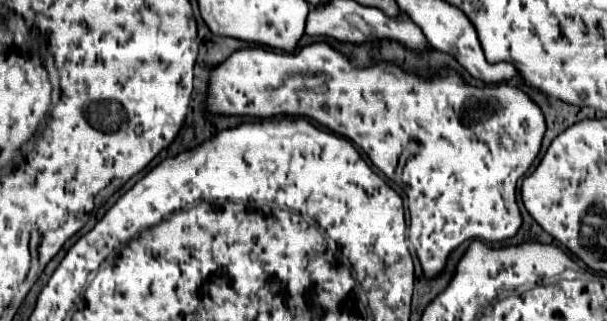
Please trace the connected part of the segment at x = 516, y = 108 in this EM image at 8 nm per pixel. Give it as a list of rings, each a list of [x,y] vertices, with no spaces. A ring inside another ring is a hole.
[[[325,41],[305,45],[299,53],[269,51],[261,45],[237,49],[223,63],[209,69],[203,113],[207,119],[269,119],[277,115],[303,115],[353,141],[369,155],[371,163],[385,173],[387,179],[407,187],[403,191],[407,193],[411,216],[409,239],[415,243],[415,253],[421,261],[425,279],[439,277],[451,251],[467,239],[501,243],[517,235],[523,225],[521,211],[517,207],[517,179],[525,175],[539,155],[541,141],[547,131],[545,115],[517,85],[499,83],[495,87],[475,87],[449,67],[417,73],[385,61],[385,65],[369,65],[361,69]],[[413,141],[419,143],[417,151],[413,151]]]

